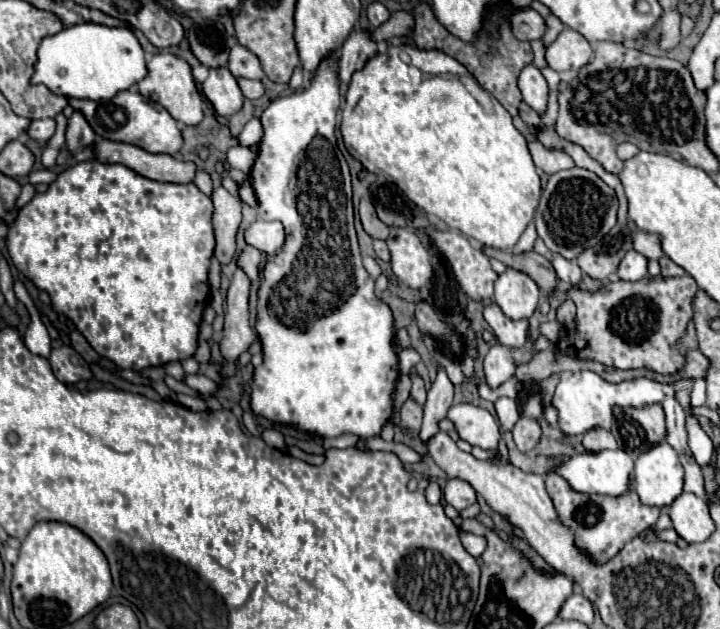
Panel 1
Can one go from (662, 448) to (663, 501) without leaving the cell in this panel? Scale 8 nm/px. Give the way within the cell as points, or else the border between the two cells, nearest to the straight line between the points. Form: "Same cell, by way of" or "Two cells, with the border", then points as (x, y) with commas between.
Same cell, by way of (671, 476)

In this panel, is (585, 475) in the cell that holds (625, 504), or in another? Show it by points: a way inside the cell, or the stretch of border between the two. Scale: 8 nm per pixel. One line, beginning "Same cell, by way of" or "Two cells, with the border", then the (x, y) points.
Two cells, with the border (558, 474), (566, 481), (567, 486), (571, 487), (571, 490), (577, 491), (579, 494), (620, 496), (628, 491), (635, 490)

